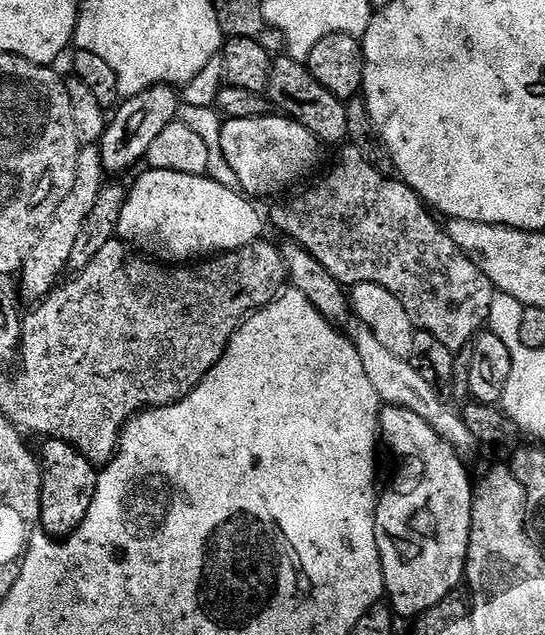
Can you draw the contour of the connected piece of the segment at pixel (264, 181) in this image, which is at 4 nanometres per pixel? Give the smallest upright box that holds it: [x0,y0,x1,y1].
[222,114,320,198]

